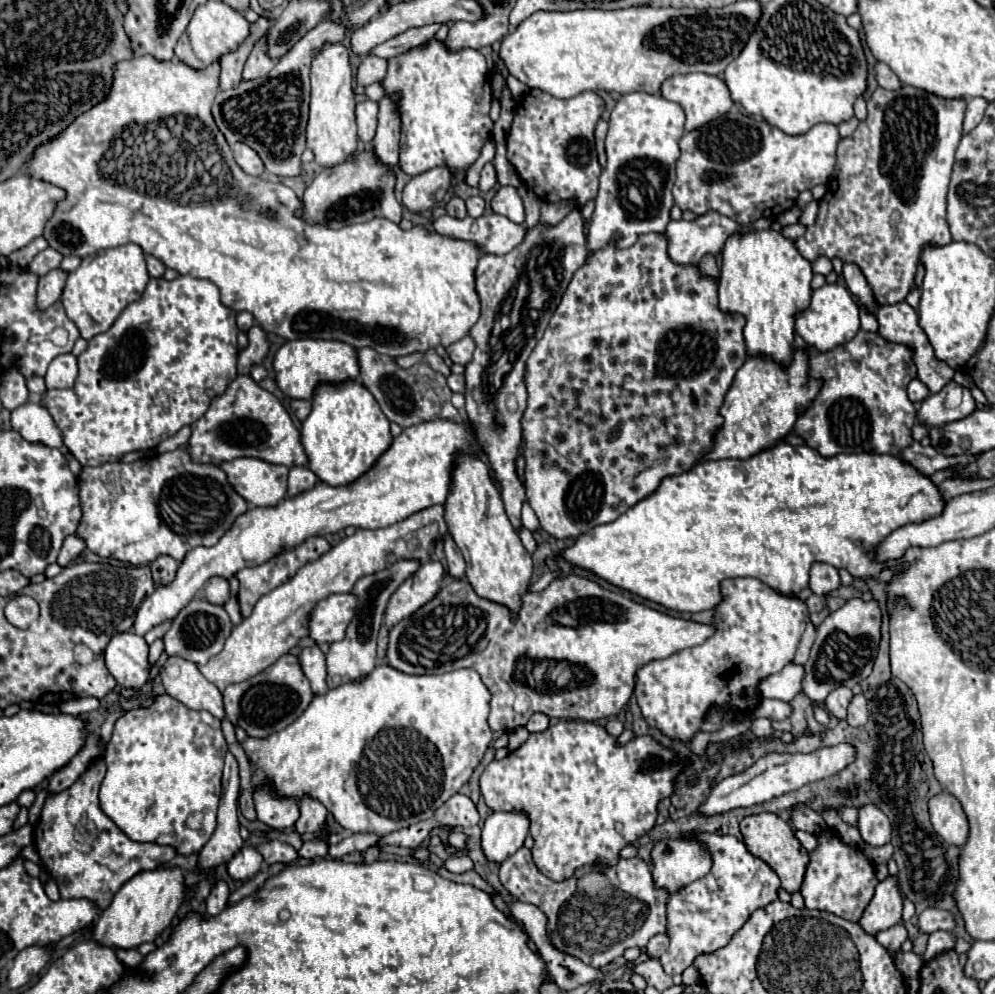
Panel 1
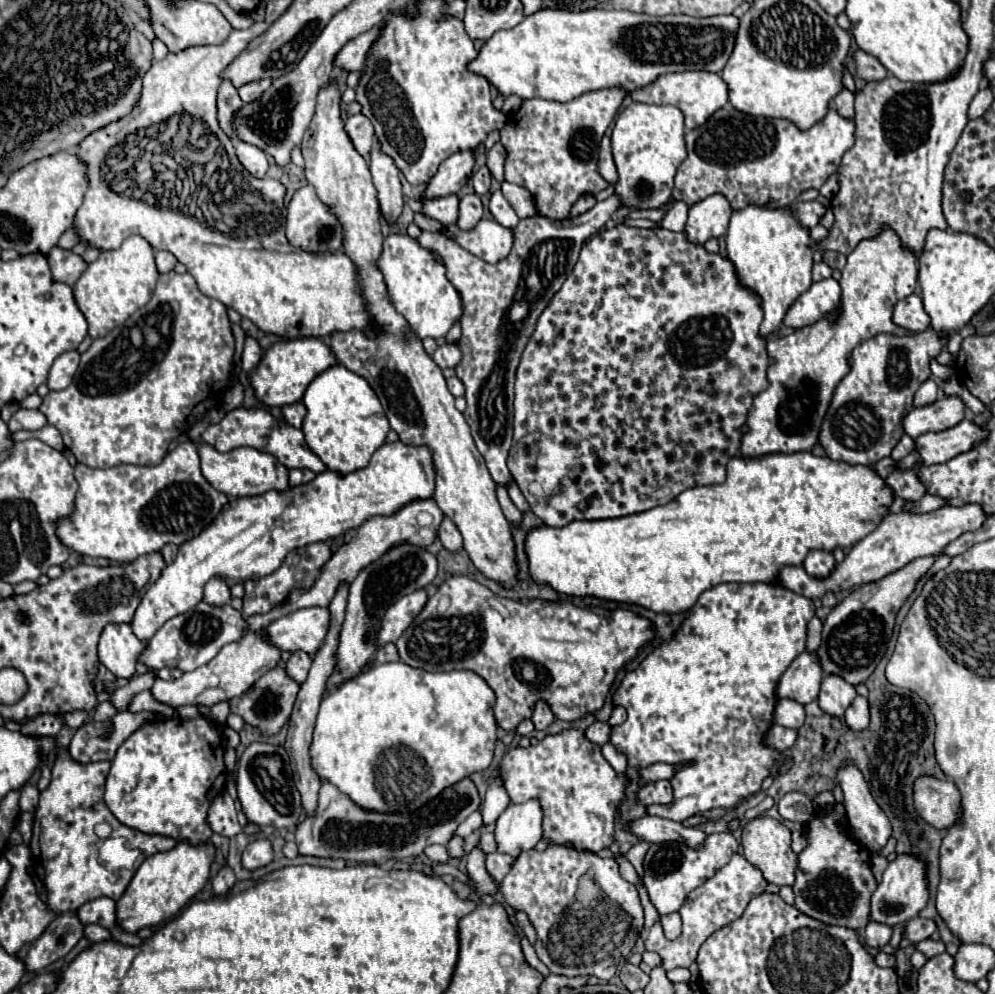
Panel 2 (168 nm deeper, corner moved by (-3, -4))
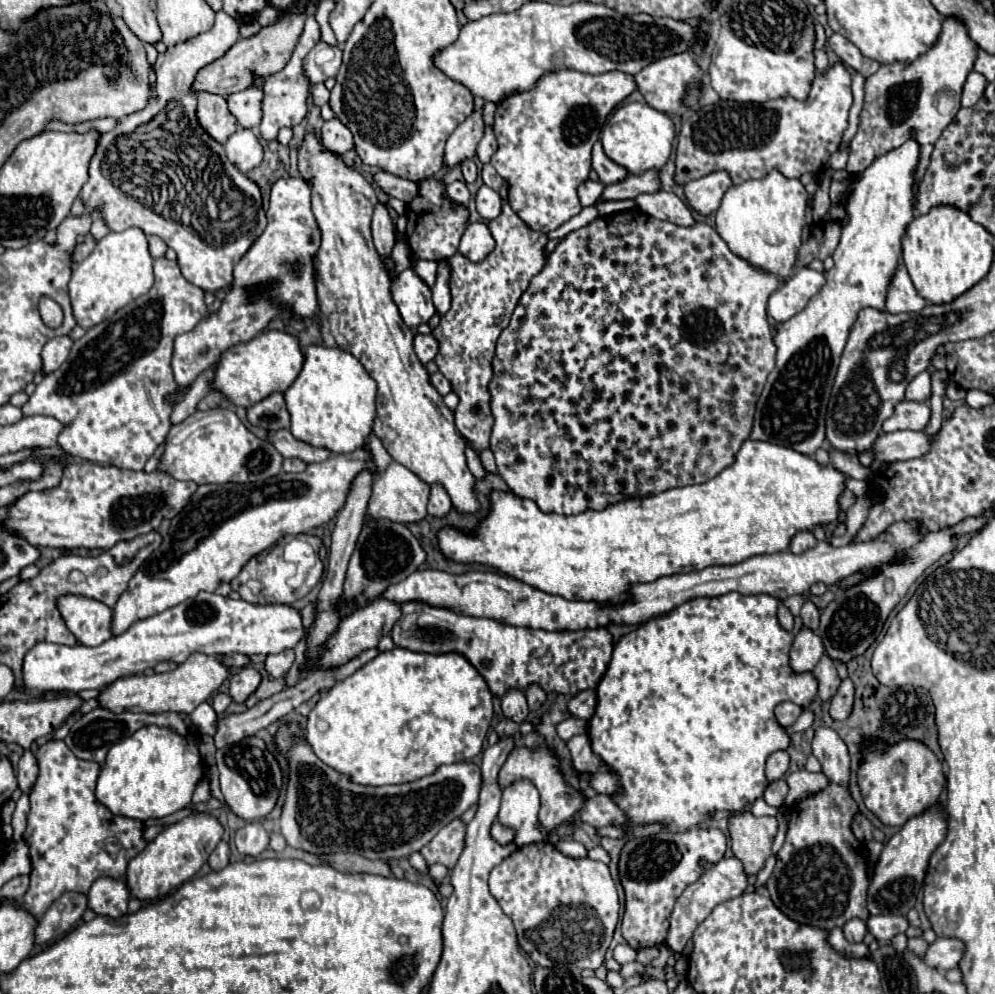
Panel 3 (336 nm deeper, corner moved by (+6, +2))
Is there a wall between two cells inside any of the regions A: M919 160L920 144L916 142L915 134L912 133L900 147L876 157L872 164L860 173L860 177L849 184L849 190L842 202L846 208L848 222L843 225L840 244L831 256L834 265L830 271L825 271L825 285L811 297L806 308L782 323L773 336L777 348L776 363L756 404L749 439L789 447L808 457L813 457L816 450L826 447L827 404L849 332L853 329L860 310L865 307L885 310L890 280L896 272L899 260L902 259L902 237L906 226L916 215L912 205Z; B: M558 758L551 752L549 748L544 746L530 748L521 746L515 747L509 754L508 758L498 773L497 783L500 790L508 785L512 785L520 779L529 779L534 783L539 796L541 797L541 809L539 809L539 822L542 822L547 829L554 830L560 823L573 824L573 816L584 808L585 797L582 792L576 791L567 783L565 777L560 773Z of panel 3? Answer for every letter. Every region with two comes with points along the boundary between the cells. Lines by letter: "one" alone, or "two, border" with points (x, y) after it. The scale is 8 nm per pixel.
A: one
B: one

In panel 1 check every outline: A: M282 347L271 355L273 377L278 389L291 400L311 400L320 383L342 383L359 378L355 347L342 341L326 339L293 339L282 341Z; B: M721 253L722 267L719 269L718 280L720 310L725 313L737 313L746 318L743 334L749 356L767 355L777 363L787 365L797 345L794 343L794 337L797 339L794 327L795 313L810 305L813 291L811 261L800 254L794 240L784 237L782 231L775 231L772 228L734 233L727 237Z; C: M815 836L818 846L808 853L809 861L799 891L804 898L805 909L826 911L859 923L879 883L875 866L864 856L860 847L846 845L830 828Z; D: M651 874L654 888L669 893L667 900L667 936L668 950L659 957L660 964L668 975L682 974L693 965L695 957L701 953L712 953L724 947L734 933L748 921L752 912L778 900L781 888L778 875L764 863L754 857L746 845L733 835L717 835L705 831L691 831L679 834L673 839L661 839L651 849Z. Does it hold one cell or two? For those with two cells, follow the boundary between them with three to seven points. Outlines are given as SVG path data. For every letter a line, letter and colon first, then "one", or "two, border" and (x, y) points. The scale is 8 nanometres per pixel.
A: one
B: one
C: one
D: two, border (679, 837), (700, 843), (711, 857), (711, 867), (703, 876), (670, 895)

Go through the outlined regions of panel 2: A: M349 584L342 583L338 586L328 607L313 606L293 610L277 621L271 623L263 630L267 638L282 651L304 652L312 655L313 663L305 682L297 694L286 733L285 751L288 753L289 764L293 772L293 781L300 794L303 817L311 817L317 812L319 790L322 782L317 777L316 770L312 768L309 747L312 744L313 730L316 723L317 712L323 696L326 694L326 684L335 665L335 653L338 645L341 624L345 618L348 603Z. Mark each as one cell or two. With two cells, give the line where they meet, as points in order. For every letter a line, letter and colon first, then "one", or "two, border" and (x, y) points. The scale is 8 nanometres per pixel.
A: two, border (328, 607), (330, 616), (328, 632), (324, 642), (313, 656)

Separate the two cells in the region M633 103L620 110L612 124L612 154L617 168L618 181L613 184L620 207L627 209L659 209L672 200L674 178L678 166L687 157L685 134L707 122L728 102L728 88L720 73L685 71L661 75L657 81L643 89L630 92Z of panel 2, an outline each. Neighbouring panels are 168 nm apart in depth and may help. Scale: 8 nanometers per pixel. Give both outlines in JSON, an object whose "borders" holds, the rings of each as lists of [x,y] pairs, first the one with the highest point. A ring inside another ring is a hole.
{"borders":[[[[685,71],[661,75],[657,81],[646,85],[643,89],[630,92],[633,102],[650,103],[654,105],[673,105],[678,107],[684,116],[684,130],[696,129],[707,122],[707,119],[723,109],[728,102],[728,88],[720,73],[709,71]]],[[[633,102],[620,110],[612,124],[612,154],[618,181],[613,184],[620,207],[659,209],[672,200],[678,166],[687,157],[684,116],[673,105]]]]}

